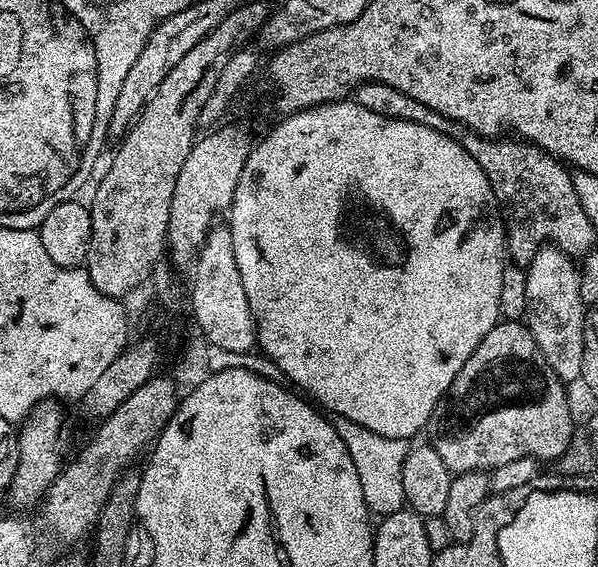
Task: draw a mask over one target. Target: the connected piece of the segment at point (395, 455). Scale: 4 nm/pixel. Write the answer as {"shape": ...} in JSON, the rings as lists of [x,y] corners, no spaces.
{"shape":[[[333,416],[331,422],[338,435],[342,435],[342,443],[346,443],[346,451],[350,451],[350,459],[354,459],[358,479],[362,482],[362,495],[366,499],[369,510],[373,514],[387,515],[405,508],[402,469],[410,448],[409,442],[402,437],[378,435],[345,417]]]}

